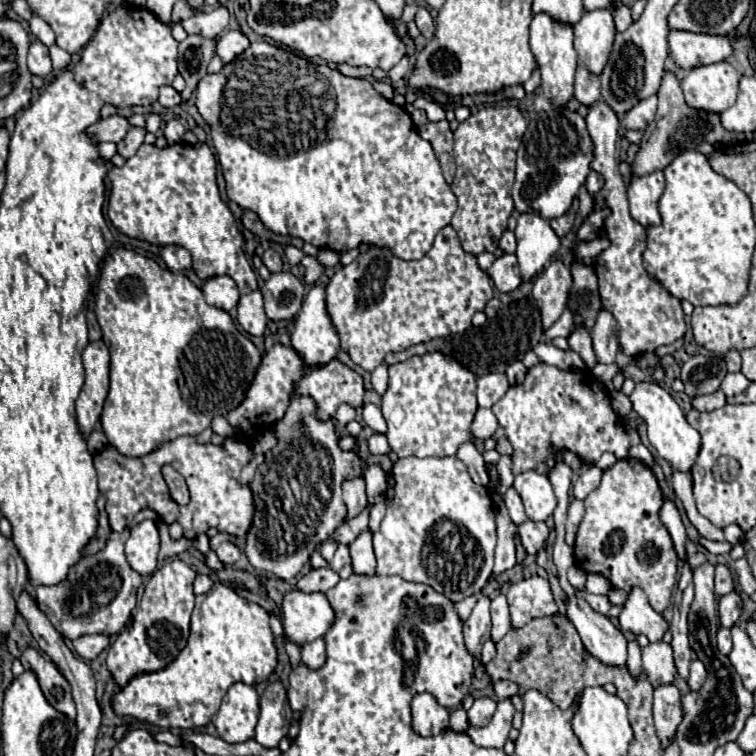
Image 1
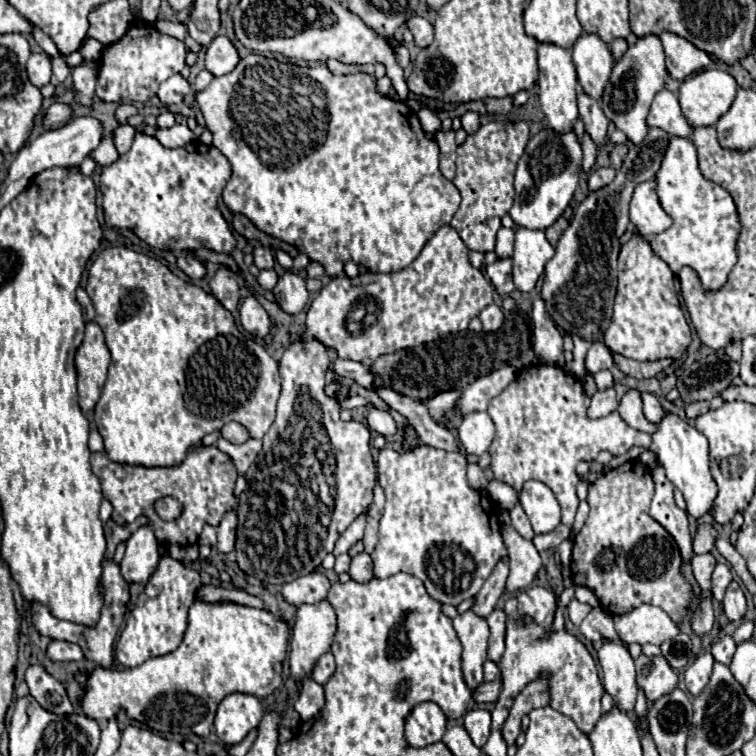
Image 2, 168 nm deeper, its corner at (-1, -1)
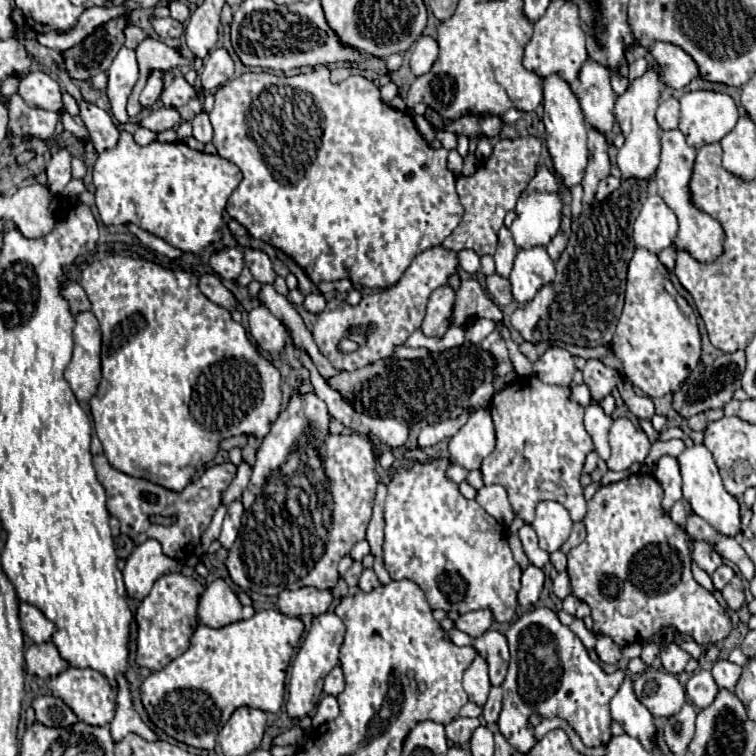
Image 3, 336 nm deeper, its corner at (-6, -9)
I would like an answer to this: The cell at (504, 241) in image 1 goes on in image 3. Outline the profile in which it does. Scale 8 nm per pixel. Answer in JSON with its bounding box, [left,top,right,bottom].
[495,225,517,278]

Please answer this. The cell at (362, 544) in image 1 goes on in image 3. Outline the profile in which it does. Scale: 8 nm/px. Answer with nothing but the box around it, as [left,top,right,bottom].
[359,570,379,592]

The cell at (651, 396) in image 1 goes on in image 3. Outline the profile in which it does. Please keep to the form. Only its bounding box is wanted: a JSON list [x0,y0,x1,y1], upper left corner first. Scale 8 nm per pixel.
[677,444,741,538]

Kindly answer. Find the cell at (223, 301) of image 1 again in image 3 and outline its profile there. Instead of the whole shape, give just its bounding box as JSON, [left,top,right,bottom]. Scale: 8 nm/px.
[209,248,245,280]

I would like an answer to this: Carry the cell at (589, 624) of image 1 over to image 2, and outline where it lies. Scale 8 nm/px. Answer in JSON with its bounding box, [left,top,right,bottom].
[598,640,638,714]

